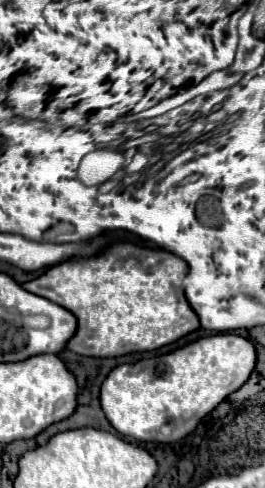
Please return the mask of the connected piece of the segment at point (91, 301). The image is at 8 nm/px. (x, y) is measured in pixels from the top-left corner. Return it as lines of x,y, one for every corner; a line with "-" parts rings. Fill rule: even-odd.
117,243
111,245
105,253
99,253
97,257
59,263
47,269
37,279
23,283
23,287
29,293
45,297
61,307
67,307
77,317
77,333
67,345
71,351
85,357
121,357
127,353
157,351
201,327
197,313
189,307
189,301
185,297
183,281
187,273
189,265
175,253
147,249
133,243

